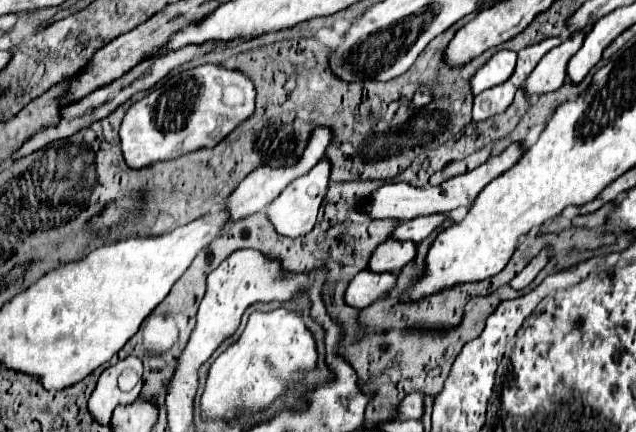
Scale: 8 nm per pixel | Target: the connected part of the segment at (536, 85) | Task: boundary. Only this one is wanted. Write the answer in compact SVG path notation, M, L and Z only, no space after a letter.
M578 29L566 41L562 41L558 47L554 47L550 53L542 57L542 61L536 65L536 69L530 73L530 77L524 83L524 89L528 95L542 95L542 93L550 93L562 87L568 75L566 65L586 39L586 33L582 31L584 29Z

